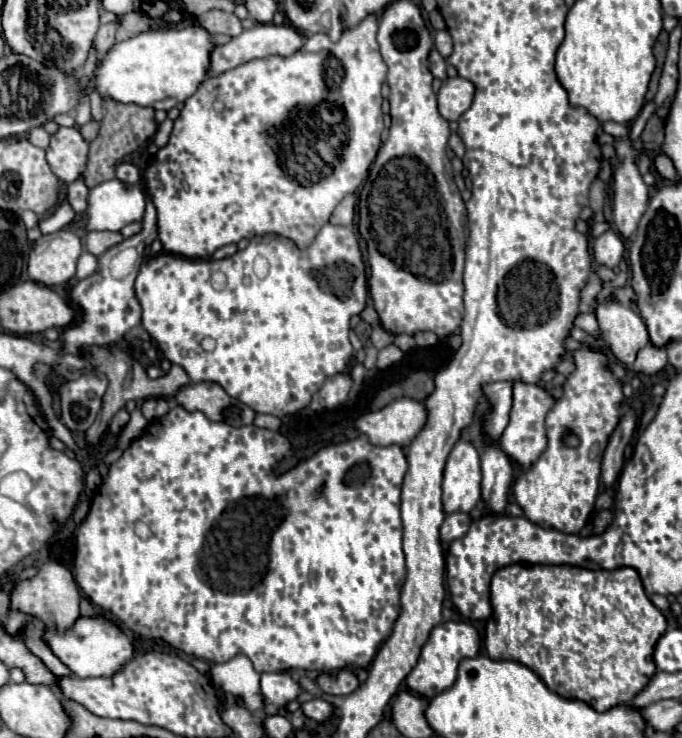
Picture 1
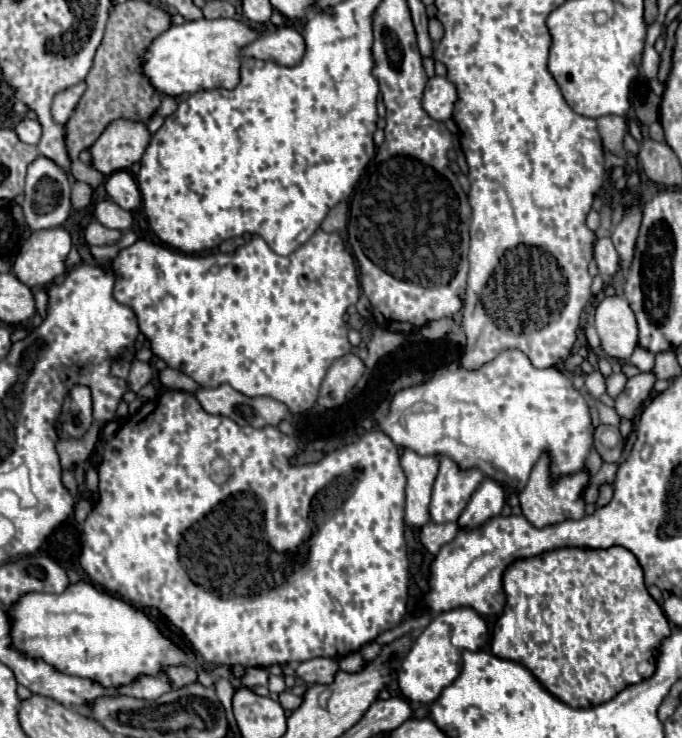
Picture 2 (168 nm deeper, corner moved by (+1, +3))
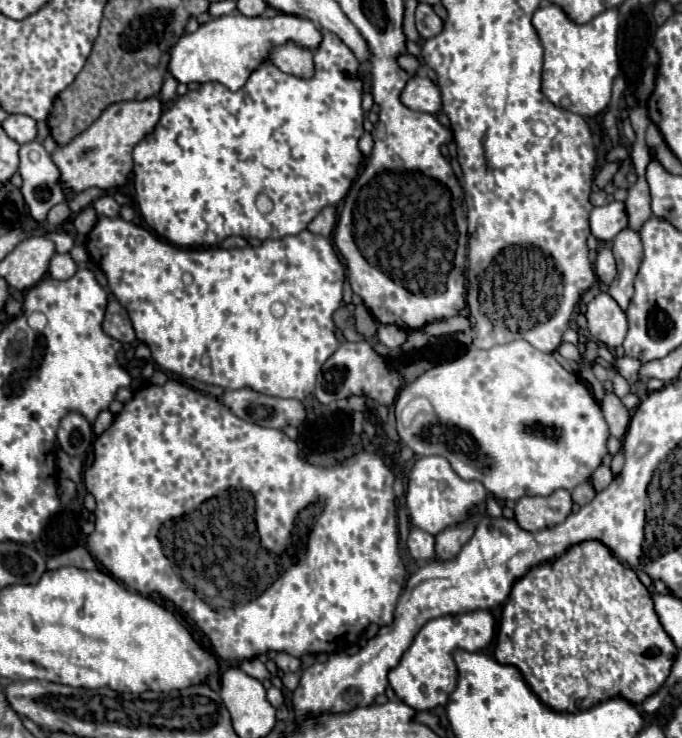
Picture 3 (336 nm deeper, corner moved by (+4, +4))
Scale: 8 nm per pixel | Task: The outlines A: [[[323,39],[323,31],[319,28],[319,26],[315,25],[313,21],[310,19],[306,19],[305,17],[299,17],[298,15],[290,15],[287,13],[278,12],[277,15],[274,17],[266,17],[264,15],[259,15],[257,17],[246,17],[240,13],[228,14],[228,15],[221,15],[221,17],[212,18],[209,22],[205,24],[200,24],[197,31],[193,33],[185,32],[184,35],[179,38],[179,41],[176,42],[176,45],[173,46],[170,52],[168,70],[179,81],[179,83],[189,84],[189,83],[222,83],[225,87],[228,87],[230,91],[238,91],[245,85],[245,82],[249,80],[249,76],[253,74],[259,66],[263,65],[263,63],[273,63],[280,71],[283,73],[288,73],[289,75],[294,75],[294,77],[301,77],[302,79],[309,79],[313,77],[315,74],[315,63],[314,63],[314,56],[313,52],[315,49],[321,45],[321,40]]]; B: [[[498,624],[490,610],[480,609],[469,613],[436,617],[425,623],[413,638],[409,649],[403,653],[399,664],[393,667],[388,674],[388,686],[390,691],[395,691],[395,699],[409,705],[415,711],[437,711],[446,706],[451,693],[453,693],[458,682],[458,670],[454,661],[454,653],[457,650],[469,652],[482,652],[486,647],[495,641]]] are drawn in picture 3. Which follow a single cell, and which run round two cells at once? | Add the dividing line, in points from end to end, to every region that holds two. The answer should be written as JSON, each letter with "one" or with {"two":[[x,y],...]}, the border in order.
{"A":{"two":[[313,50],[300,48],[292,41],[285,42],[276,46],[270,52],[270,61]]},"B":"one"}

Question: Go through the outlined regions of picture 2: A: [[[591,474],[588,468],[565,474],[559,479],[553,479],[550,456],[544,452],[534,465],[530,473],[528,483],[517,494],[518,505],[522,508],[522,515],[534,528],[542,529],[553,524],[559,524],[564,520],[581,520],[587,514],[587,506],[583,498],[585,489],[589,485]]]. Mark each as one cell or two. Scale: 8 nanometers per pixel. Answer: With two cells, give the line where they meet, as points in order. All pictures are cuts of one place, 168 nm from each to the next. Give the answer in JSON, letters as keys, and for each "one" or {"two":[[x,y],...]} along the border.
{"A":"one"}

